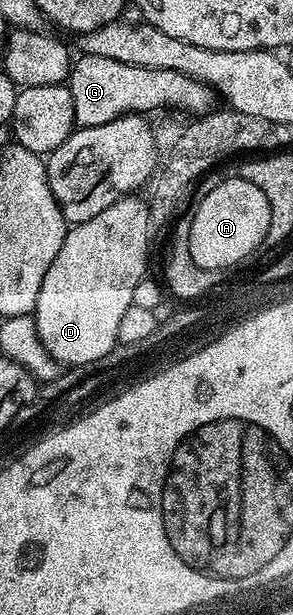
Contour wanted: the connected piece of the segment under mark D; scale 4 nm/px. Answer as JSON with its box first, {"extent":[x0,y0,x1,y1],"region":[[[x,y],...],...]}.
{"extent":[32,194,152,366],"region":[[[138,194],[120,197],[112,202],[112,206],[108,206],[108,210],[100,210],[96,218],[88,218],[88,222],[75,224],[67,231],[64,246],[60,246],[60,254],[56,254],[52,266],[48,266],[48,274],[44,274],[44,282],[32,313],[40,342],[44,342],[44,350],[52,354],[59,366],[91,364],[114,349],[118,343],[120,318],[124,318],[124,310],[128,310],[132,304],[136,282],[147,275],[146,255],[150,248],[152,241],[148,238],[148,208],[145,199]]]}

